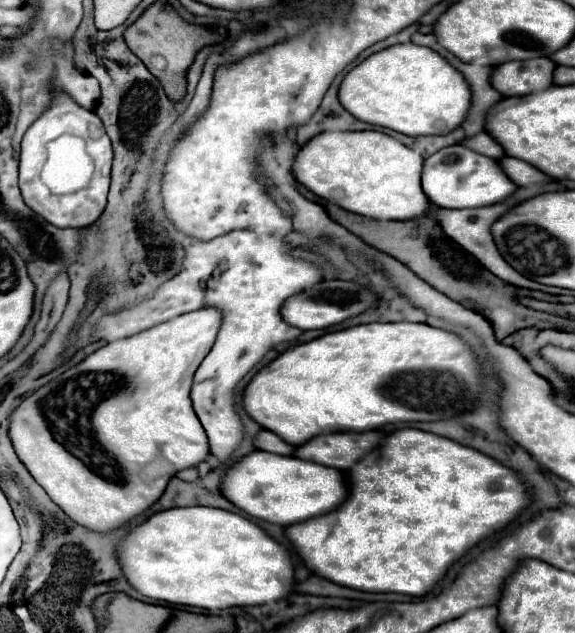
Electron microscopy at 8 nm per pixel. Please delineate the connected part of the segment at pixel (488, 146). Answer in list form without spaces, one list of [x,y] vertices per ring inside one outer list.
[[[477,133],[473,137],[467,137],[467,139],[461,141],[461,145],[467,147],[467,149],[473,149],[475,153],[491,157],[495,161],[499,161],[505,155],[503,149],[501,149],[501,145],[497,145],[497,141],[493,141],[487,133]]]

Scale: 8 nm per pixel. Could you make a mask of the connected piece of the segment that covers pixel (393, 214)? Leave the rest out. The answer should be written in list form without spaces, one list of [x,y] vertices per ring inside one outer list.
[[[323,131],[311,137],[299,149],[291,171],[295,179],[309,191],[313,191],[317,197],[335,203],[351,213],[359,213],[373,219],[405,221],[421,215],[429,205],[429,201],[425,201],[425,195],[421,193],[421,165],[421,155],[381,131]]]

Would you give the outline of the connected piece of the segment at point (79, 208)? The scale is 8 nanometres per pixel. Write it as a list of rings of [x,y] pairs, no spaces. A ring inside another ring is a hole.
[[[55,91],[53,99],[51,99],[51,105],[39,115],[39,119],[23,135],[21,163],[19,163],[19,189],[23,193],[23,199],[25,199],[27,207],[31,207],[47,223],[51,223],[55,227],[83,229],[83,227],[93,225],[101,217],[101,213],[107,205],[107,191],[109,191],[109,183],[111,183],[111,161],[113,161],[113,149],[111,149],[111,141],[109,141],[109,137],[107,137],[107,133],[101,125],[101,119],[93,111],[87,111],[85,107],[77,105],[67,93]],[[63,133],[83,137],[85,141],[95,139],[95,143],[101,143],[101,149],[95,151],[95,155],[91,155],[93,163],[95,163],[95,171],[93,171],[93,177],[91,177],[89,185],[85,189],[75,191],[75,193],[57,197],[47,189],[47,185],[43,185],[39,175],[41,175],[43,163],[47,163],[47,143],[51,139],[61,137]]]

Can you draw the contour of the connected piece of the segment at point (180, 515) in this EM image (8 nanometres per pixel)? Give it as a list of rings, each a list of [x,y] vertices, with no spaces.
[[[173,507],[151,515],[121,539],[117,547],[117,561],[127,577],[127,583],[135,591],[149,599],[175,605],[217,611],[227,607],[263,605],[293,593],[293,565],[285,547],[273,541],[253,521],[215,507]]]

